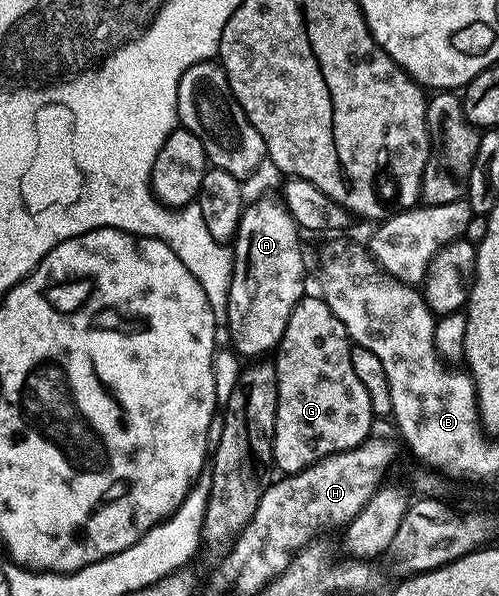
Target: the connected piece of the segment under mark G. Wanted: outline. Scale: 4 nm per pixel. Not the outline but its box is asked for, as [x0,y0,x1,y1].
[273,295,375,475]

